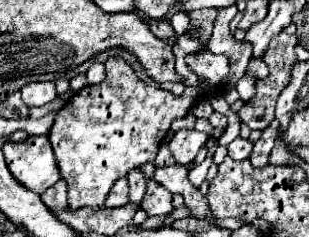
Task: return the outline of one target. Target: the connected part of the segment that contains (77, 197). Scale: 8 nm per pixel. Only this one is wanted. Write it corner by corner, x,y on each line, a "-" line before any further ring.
201,49
199,53
189,53
185,63
193,73
197,73
199,83
187,87
183,95
177,97
141,81
123,57
109,57
105,63
105,81
77,91
55,115
49,139
61,177
69,185
71,209
85,205
101,209
109,189
119,177
125,177
131,169
141,167
143,163
155,161
159,143
169,131
173,119
185,117
199,101
225,89
231,65
227,55
215,55
209,49

